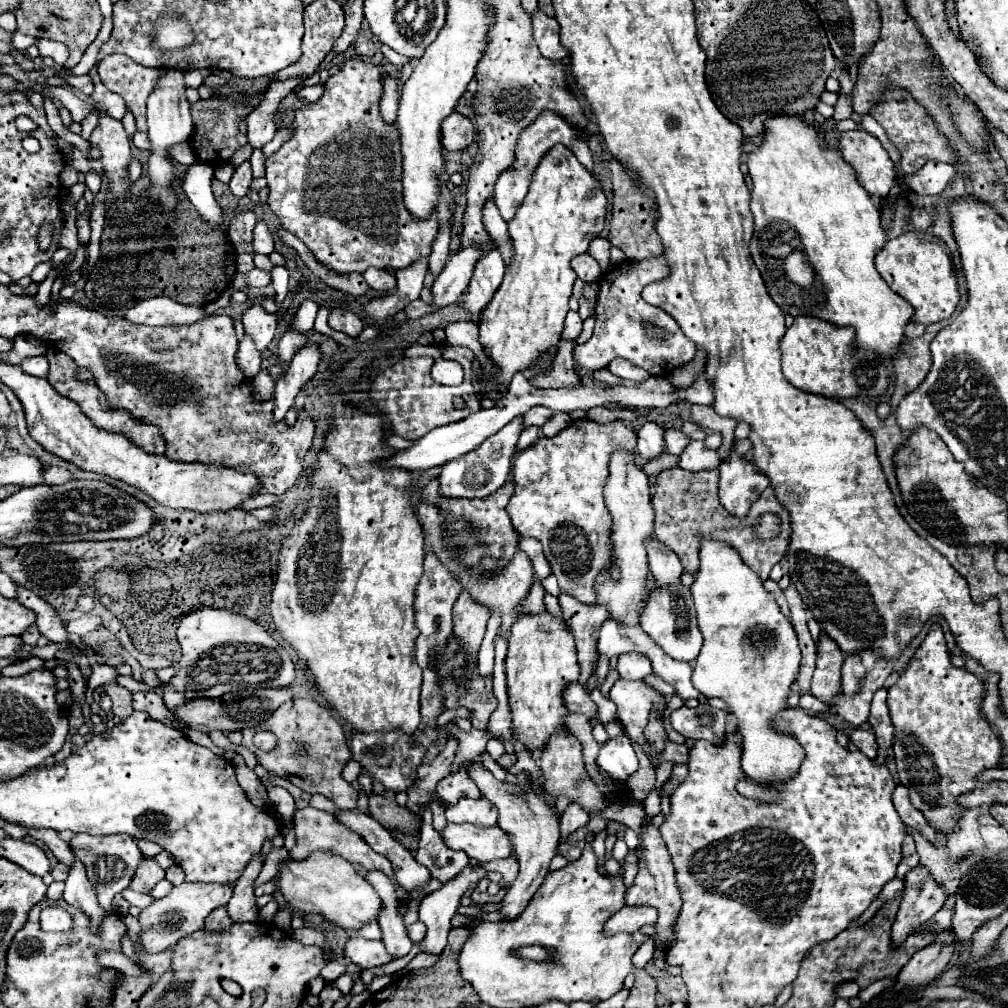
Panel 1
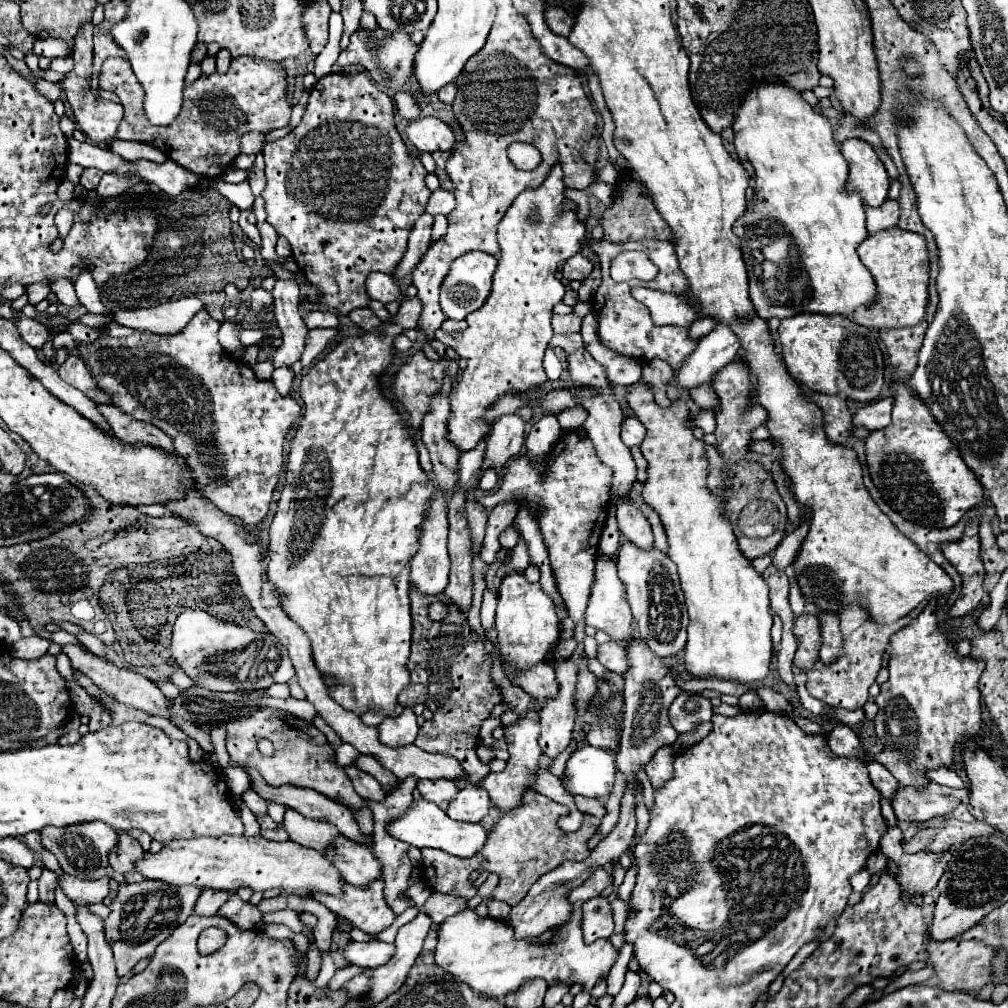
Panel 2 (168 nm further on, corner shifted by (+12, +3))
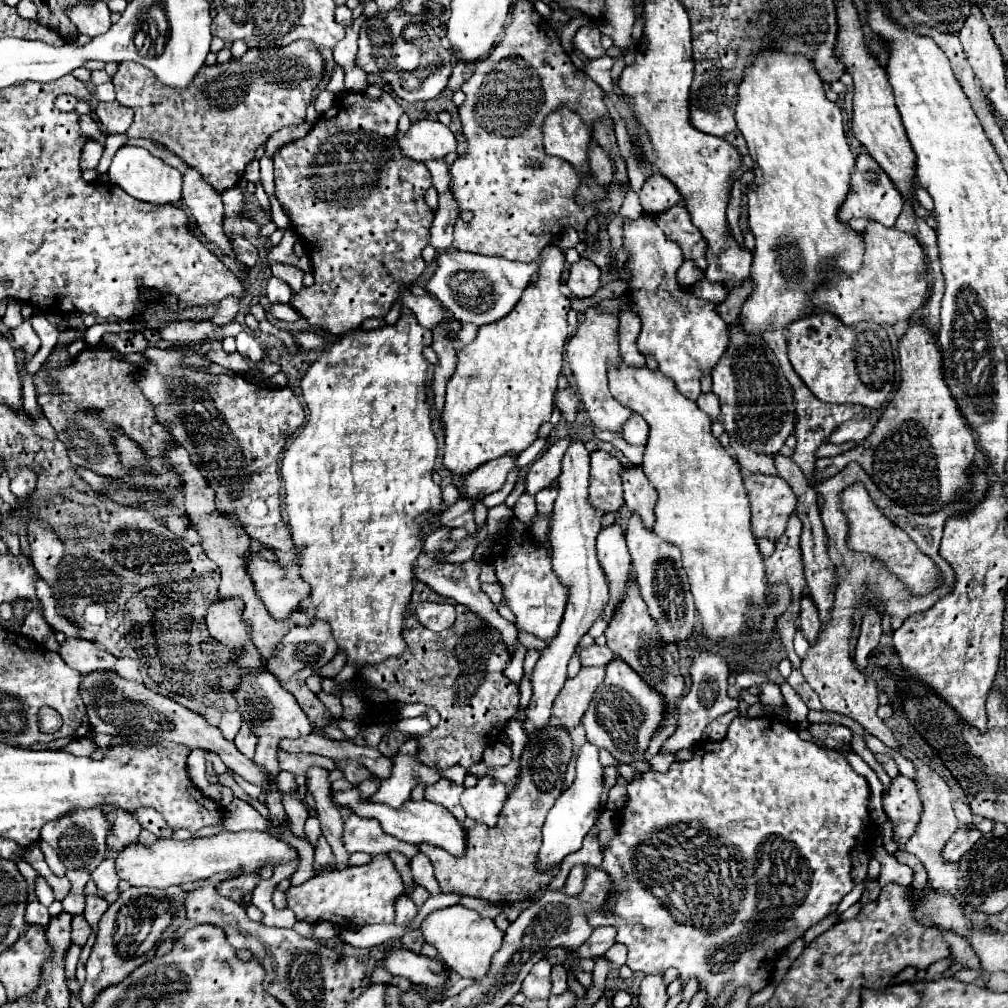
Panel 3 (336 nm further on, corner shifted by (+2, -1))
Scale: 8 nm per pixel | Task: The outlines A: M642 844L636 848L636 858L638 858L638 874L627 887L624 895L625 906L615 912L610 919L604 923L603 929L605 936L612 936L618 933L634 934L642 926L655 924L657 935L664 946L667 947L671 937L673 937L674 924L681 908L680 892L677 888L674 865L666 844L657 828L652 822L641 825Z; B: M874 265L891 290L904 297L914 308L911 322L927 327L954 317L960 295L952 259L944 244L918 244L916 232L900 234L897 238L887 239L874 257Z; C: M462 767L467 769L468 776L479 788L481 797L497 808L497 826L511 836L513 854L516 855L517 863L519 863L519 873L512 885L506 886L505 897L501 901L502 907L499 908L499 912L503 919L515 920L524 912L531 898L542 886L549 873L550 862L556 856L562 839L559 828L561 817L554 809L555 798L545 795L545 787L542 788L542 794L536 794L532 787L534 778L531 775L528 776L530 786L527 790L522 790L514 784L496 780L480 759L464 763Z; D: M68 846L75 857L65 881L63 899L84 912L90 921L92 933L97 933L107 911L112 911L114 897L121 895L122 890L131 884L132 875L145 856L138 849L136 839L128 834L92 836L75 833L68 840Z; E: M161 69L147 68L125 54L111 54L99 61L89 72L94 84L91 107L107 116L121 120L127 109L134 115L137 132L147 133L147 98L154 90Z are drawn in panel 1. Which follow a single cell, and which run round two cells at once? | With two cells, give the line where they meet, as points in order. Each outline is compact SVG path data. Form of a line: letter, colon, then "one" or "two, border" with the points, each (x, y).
A: two, border (625, 905), (650, 905), (658, 915), (655, 924)
B: one
C: one
D: two, border (74, 857), (83, 866), (86, 877), (94, 888), (97, 901), (106, 911)
E: two, border (97, 65), (96, 70), (100, 80), (123, 100), (127, 108)

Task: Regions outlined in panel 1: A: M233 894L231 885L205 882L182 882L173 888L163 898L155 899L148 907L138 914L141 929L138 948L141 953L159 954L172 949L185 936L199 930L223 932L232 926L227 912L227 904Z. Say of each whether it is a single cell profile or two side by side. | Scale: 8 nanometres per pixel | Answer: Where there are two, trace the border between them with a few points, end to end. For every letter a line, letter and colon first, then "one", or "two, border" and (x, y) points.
A: two, border (226, 905), (215, 907), (207, 915), (204, 921), (205, 928)

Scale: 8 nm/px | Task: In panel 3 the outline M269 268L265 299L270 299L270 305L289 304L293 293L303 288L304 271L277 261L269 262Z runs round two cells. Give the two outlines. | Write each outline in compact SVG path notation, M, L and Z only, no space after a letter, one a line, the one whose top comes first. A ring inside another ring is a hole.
M273 261L269 262L269 268L269 275L285 281L285 284L290 285L293 293L303 288L304 271L298 267Z
M270 276L266 279L267 295L266 300L270 299L270 305L273 304L289 304L293 291L290 285L278 277Z

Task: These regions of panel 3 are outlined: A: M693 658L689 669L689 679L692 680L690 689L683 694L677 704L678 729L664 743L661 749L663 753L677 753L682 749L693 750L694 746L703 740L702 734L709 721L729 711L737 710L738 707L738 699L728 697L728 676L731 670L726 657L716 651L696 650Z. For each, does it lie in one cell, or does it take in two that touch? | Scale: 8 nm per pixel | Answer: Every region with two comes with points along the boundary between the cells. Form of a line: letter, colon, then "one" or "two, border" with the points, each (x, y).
A: one

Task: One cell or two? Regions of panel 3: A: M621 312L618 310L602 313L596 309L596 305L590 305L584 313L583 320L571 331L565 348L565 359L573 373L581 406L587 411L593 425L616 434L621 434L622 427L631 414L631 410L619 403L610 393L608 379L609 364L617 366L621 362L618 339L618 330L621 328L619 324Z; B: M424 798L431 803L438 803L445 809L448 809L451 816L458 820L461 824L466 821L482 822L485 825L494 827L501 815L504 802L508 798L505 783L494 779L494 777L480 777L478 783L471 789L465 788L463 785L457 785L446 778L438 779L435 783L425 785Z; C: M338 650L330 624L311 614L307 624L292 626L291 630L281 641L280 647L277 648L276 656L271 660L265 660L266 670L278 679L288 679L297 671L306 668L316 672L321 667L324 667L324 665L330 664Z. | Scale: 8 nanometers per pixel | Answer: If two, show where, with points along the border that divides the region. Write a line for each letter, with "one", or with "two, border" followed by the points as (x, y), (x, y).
A: one
B: two, border (465, 788), (459, 797), (459, 802), (467, 820)
C: one

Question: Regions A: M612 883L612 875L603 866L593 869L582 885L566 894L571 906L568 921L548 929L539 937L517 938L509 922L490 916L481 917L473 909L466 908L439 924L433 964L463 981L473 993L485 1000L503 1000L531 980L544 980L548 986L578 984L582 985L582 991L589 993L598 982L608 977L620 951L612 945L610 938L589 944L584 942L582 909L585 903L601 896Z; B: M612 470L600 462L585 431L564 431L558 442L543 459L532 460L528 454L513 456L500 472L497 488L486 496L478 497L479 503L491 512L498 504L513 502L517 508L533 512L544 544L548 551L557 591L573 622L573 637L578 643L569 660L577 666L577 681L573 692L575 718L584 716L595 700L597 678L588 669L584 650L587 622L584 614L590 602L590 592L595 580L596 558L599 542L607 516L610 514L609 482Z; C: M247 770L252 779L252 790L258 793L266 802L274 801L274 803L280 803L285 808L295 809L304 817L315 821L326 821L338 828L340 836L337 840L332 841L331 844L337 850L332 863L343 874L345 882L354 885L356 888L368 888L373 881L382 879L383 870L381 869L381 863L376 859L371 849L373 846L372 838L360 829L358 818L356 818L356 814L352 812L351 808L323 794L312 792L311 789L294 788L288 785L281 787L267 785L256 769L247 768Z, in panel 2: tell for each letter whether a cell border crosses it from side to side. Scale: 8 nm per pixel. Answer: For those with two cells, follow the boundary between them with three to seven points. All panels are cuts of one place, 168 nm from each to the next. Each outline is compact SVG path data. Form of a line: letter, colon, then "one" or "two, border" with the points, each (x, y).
A: one
B: one
C: two, border (340, 834), (355, 841), (370, 848)

